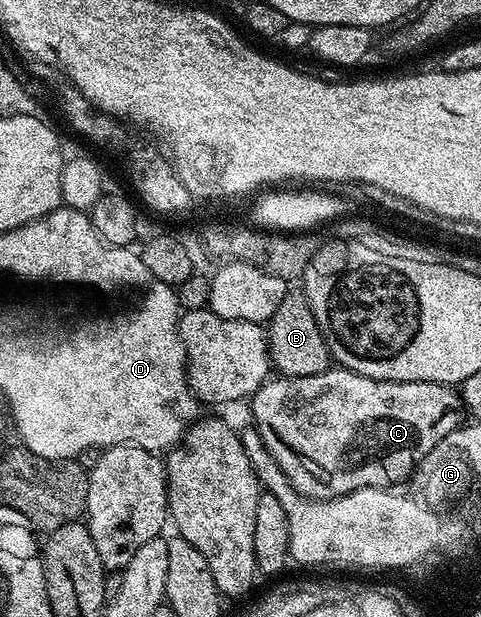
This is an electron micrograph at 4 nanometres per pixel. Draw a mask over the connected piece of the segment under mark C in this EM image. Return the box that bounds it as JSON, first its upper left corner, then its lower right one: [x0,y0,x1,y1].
[251,367,463,489]

